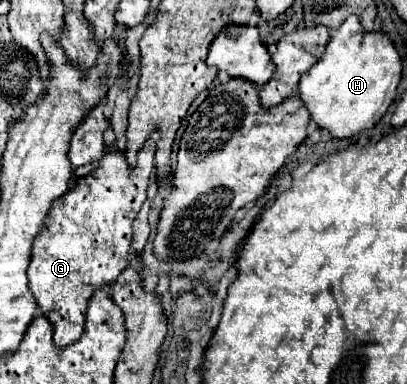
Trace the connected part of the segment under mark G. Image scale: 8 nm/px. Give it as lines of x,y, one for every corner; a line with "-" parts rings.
155,130
149,140
145,140
135,166
129,166
123,156
123,146
107,146
105,156
95,168
79,178
73,190
67,190
51,204
45,224
33,240
31,264
27,270
29,288
41,312
53,324
53,340
57,346
79,340
89,298
97,288
107,288
129,264
131,224
147,200
147,188
155,174
155,146
159,138

